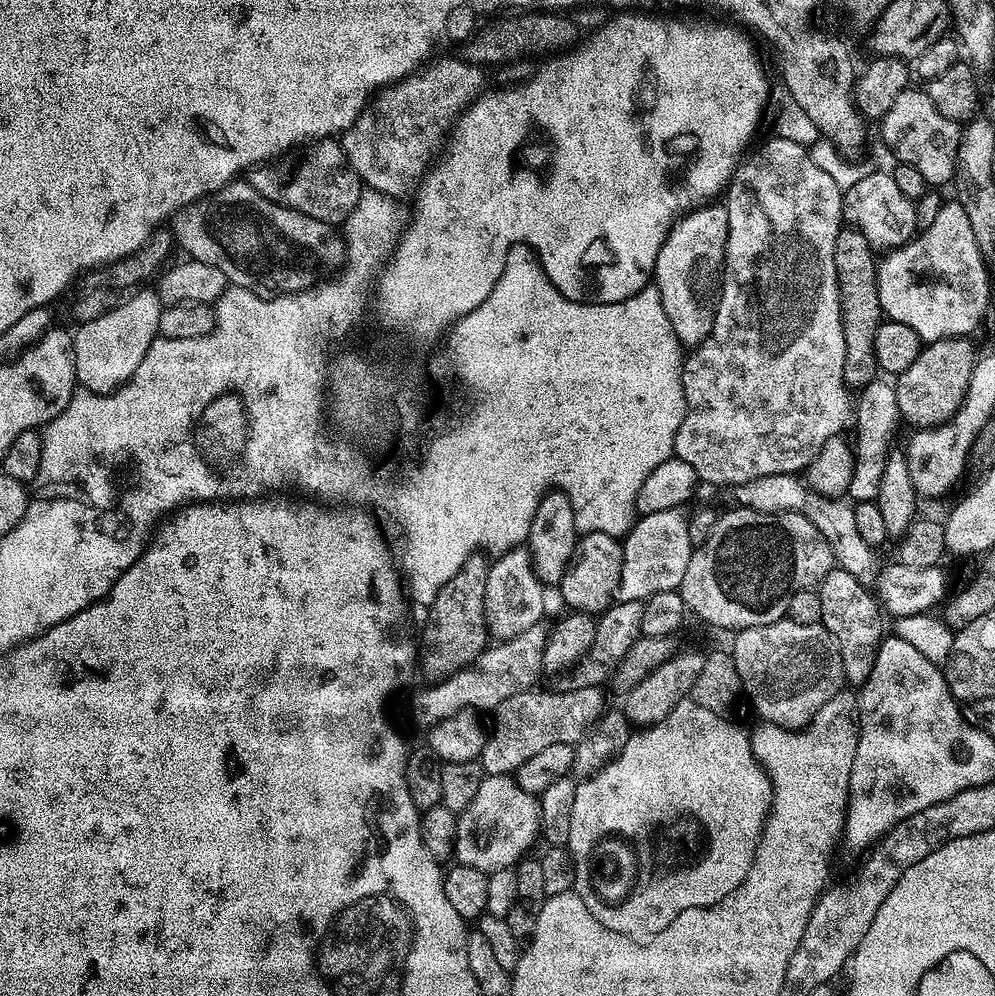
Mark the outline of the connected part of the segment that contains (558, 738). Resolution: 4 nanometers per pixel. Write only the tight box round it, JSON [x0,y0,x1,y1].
[478,687,606,776]

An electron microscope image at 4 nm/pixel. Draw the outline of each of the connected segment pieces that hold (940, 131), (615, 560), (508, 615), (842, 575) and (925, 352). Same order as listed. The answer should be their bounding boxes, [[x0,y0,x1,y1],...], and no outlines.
[[878,86,962,186],[558,532,624,614],[484,547,545,641],[818,566,886,686],[895,336,977,429]]

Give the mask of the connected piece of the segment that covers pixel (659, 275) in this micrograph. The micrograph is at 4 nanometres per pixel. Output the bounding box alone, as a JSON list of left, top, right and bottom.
[654,202,728,346]

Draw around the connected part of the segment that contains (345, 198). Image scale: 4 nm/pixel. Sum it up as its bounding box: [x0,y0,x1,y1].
[246,139,362,225]

